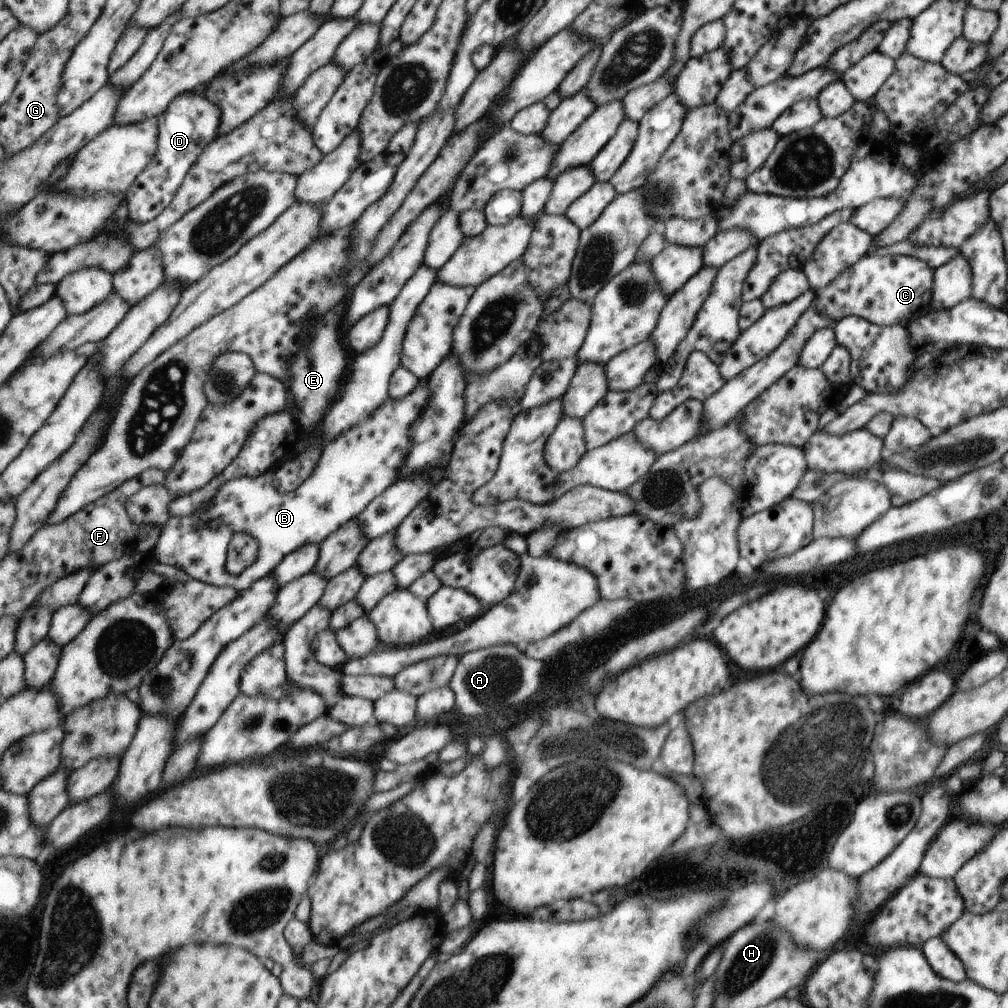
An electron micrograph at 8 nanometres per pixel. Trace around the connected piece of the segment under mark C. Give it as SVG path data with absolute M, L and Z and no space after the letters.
M870 251L833 283L815 292L812 303L821 316L835 321L855 315L884 327L906 326L917 316L930 312L933 274L930 265L915 256L873 256Z

